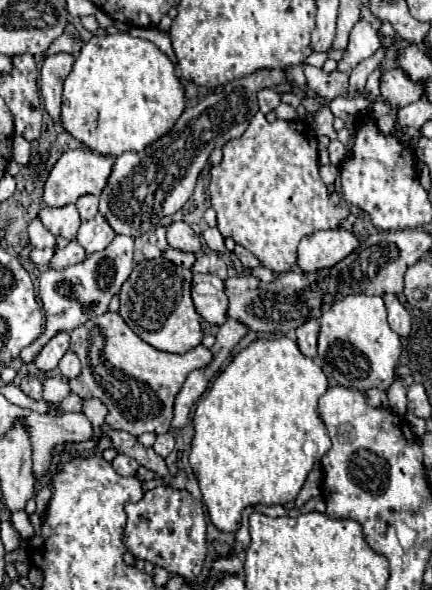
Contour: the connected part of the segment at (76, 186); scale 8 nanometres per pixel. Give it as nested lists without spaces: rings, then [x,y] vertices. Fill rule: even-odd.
[[[67,149],[59,161],[55,163],[55,167],[51,169],[47,181],[45,181],[45,193],[43,193],[43,201],[49,207],[63,207],[69,203],[75,203],[81,195],[99,195],[107,183],[107,177],[111,175],[111,167],[113,161],[89,151],[89,149]]]

